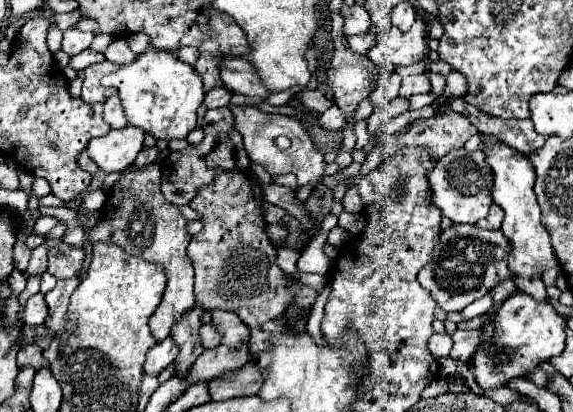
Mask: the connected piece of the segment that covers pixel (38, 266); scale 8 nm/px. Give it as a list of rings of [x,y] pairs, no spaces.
[[[42,243],[40,247],[36,247],[32,251],[32,259],[30,259],[30,265],[26,269],[26,277],[30,275],[42,275],[48,267],[48,259],[46,259],[46,245]]]

